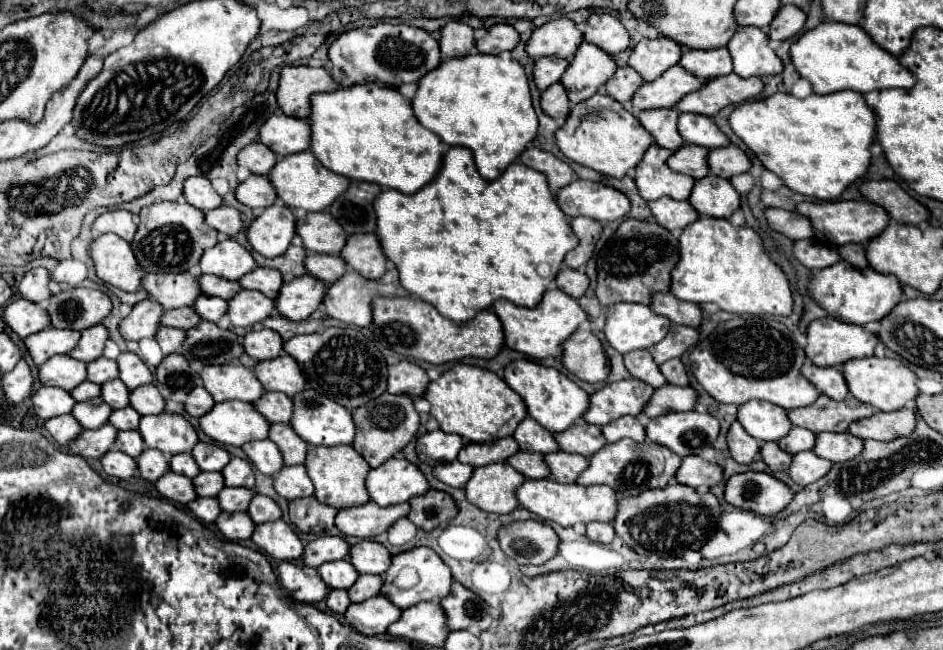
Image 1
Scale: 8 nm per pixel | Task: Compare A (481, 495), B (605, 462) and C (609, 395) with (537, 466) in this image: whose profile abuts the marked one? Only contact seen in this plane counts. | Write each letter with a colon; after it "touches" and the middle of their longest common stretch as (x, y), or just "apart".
A: touches (516, 470)
B: apart
C: apart

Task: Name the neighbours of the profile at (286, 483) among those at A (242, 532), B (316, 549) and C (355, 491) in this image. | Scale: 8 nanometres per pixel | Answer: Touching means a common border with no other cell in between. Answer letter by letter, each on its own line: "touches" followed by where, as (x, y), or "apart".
A: apart
B: apart
C: touches (310, 479)

